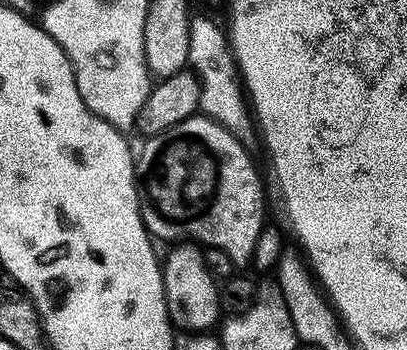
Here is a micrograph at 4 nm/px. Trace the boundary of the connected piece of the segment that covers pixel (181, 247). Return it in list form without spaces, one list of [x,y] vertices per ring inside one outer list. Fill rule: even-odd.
[[[192,241],[184,242],[178,242],[173,245],[178,245],[178,247],[171,248],[166,259],[164,256],[161,269],[169,321],[174,328],[180,329],[182,332],[199,331],[209,333],[218,326],[219,320],[223,315],[219,283],[209,272],[209,266],[205,264],[204,250]],[[217,318],[219,318],[218,323]],[[213,326],[215,327],[213,328]]]

